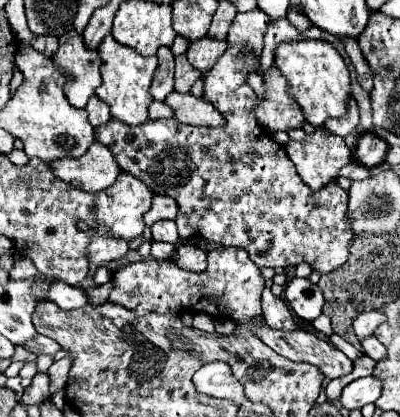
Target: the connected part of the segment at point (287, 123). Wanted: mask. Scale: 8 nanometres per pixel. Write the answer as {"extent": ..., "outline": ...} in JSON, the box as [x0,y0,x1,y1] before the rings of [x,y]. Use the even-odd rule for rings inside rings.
{"extent":[255,66,305,132],"outline":[[[271,66],[271,70],[263,74],[263,80],[267,86],[267,98],[259,100],[255,106],[257,122],[269,132],[301,128],[305,122],[303,112],[287,94],[287,84],[281,72],[277,72],[277,68]]]}

